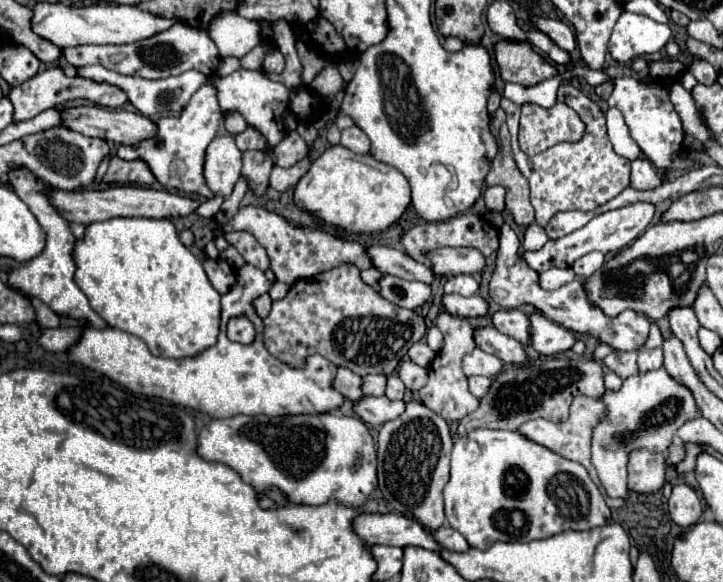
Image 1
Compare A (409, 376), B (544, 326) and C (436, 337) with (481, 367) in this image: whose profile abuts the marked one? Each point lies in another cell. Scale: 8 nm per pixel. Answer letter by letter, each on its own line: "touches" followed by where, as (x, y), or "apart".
A: apart
B: apart
C: apart

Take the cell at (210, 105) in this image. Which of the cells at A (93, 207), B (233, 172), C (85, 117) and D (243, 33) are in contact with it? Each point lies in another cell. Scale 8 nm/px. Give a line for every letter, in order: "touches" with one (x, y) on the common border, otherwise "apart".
A: touches (177, 192)
B: touches (202, 167)
C: touches (142, 138)
D: apart

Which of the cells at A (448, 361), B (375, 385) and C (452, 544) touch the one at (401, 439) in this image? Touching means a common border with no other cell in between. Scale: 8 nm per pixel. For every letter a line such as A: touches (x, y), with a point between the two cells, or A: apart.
A: touches (431, 410)
B: apart
C: touches (439, 527)

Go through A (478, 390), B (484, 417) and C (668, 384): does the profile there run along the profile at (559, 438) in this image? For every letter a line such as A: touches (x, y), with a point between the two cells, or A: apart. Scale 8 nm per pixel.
A: apart
B: touches (555, 421)
C: touches (590, 441)

